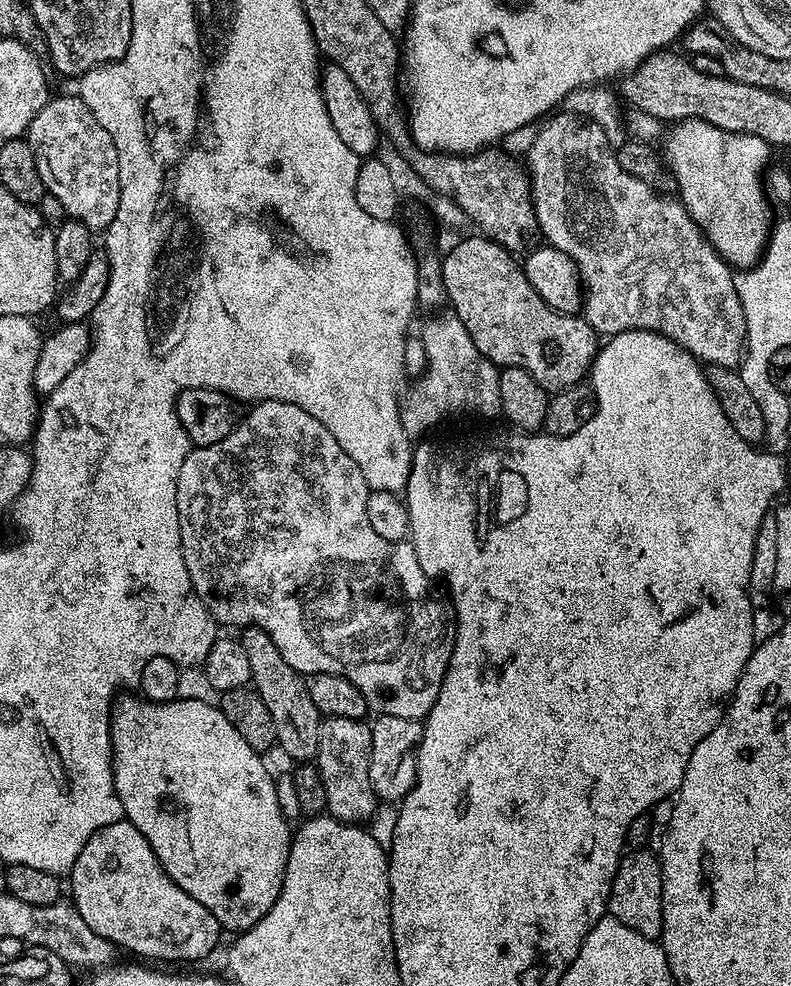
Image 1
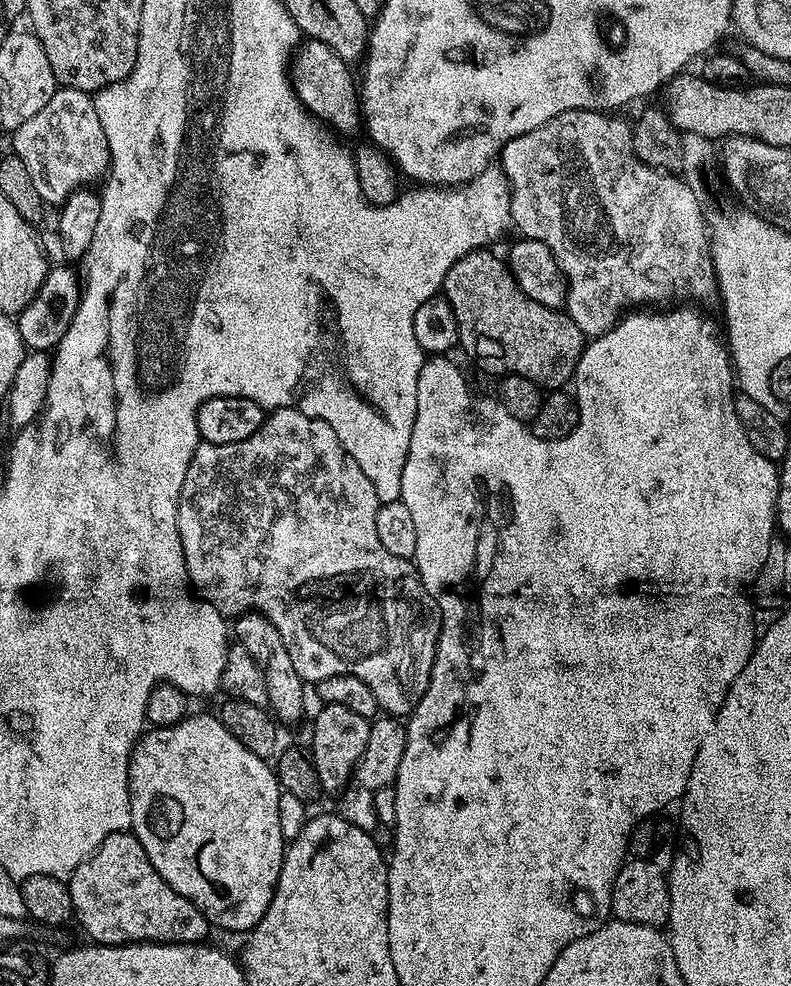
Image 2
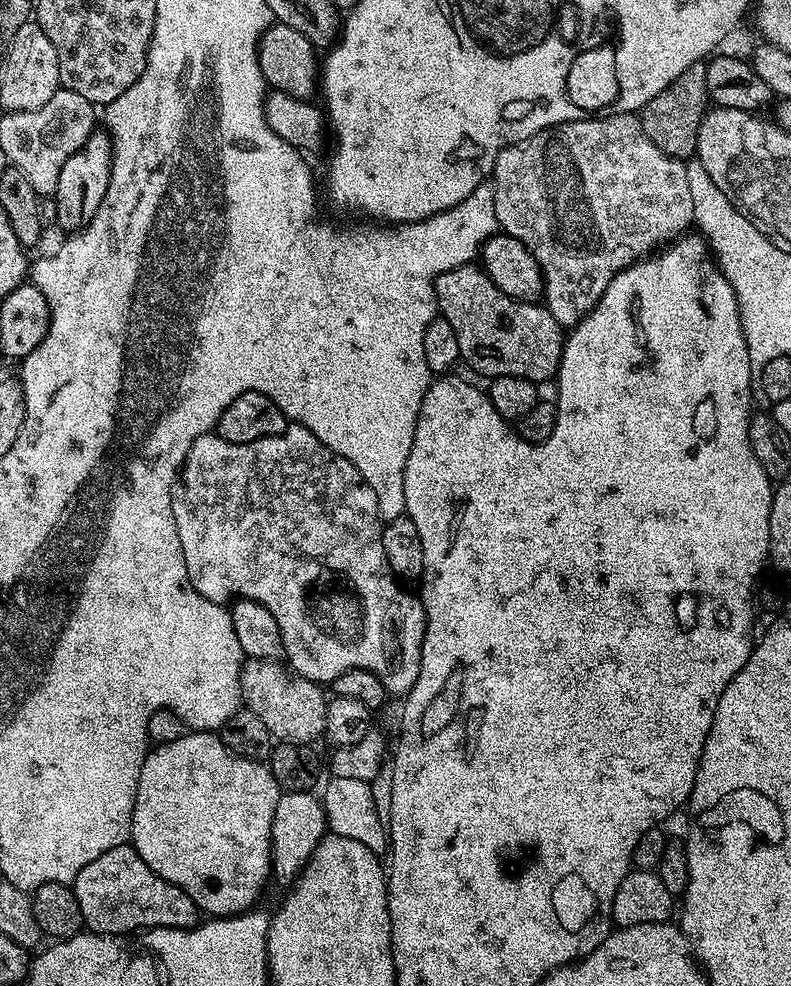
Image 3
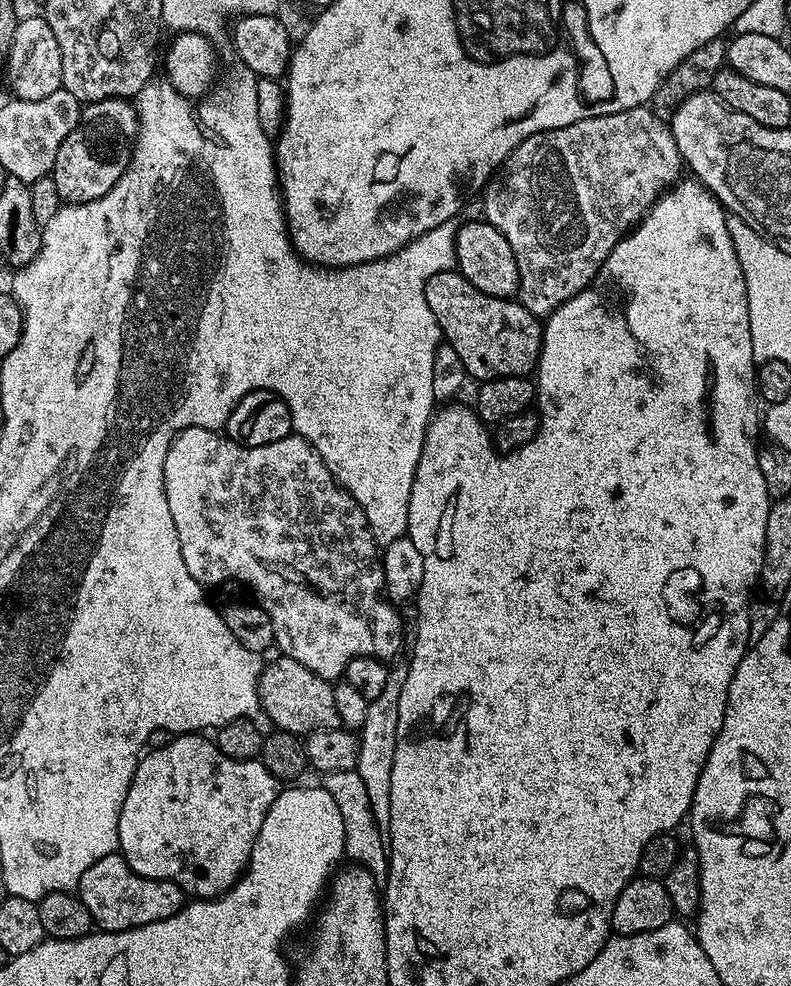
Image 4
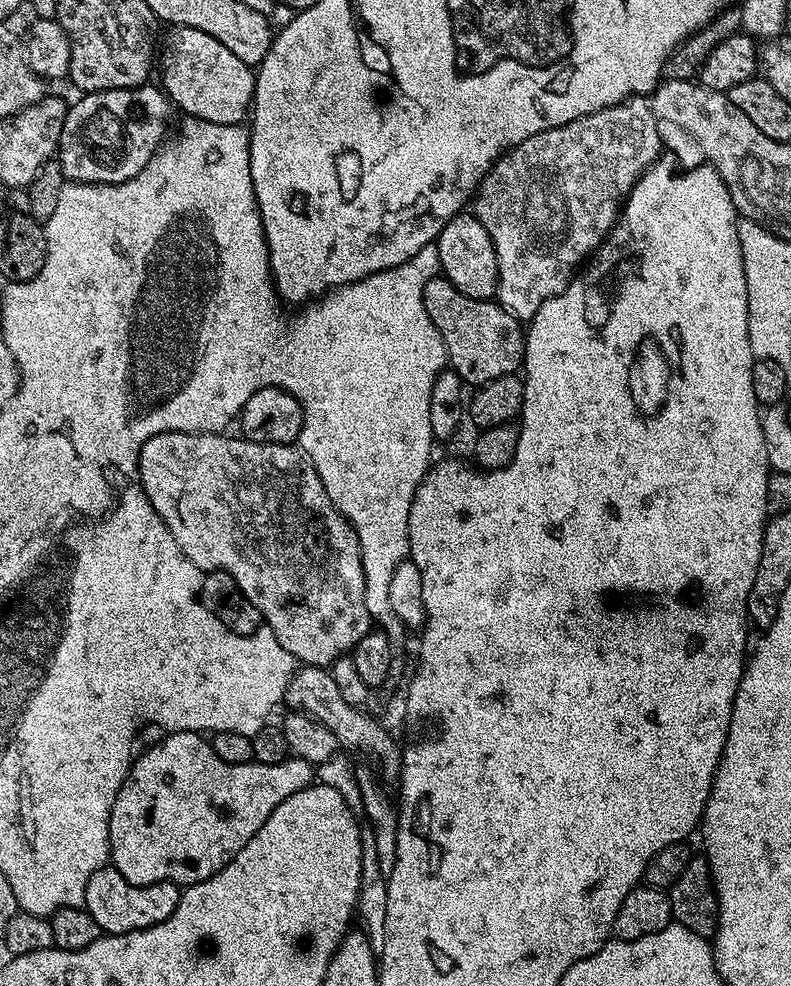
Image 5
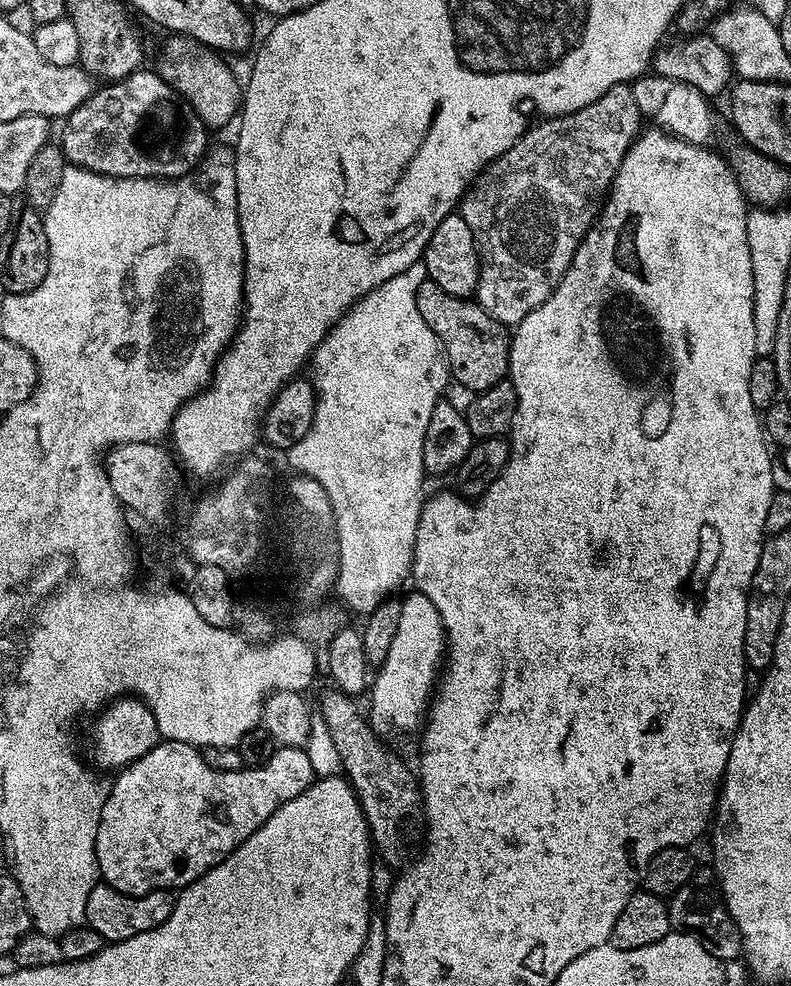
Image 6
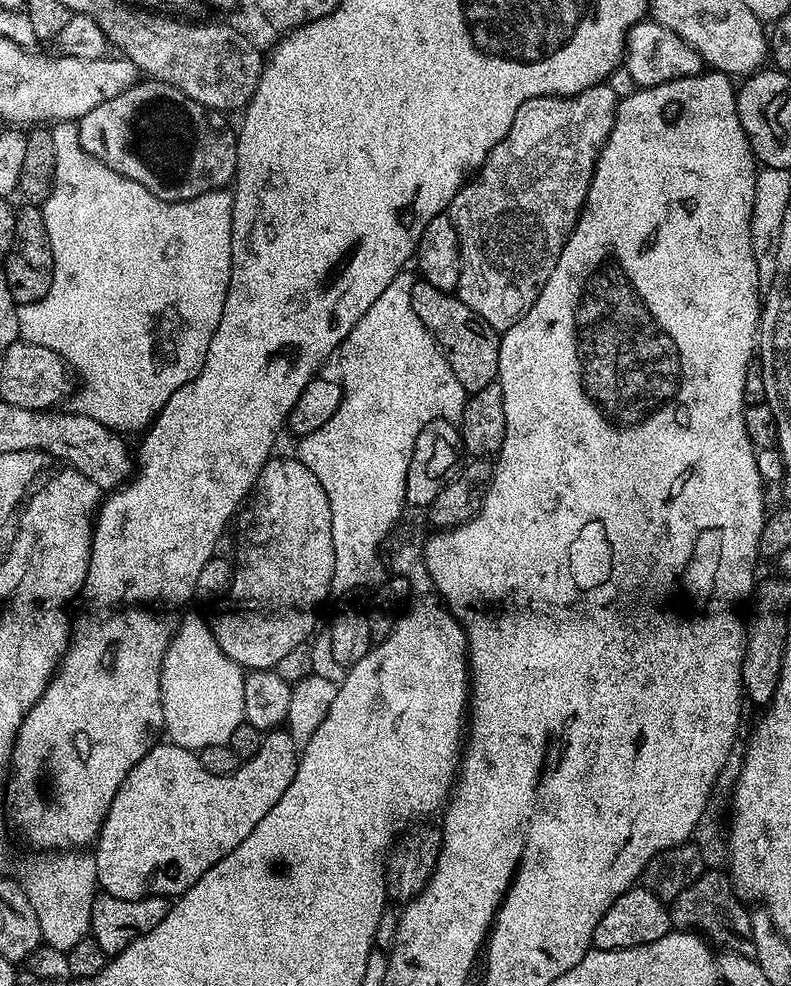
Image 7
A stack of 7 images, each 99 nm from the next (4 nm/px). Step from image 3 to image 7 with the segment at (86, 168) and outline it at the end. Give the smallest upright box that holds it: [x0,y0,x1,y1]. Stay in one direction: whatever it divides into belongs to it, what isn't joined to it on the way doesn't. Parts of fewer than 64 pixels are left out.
[76,78,237,202]

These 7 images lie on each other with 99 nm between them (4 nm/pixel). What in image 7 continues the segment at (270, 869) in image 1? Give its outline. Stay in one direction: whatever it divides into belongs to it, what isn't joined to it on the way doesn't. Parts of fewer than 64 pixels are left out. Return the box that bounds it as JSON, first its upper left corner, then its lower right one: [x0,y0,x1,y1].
[94,730,298,900]

